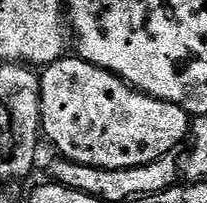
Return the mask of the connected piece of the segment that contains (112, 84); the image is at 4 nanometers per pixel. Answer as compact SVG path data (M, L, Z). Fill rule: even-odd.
M65 56L43 67L40 74L40 121L42 123L42 134L45 139L48 138L56 145L56 150L61 159L77 162L78 164L90 164L94 168L138 168L150 164L159 158L167 158L173 153L172 149L179 144L180 141L187 139L190 134L190 116L178 104L170 104L166 100L158 100L154 96L142 93L133 86L123 82L116 74L111 74L108 70L98 68L94 64L85 62L79 56Z

